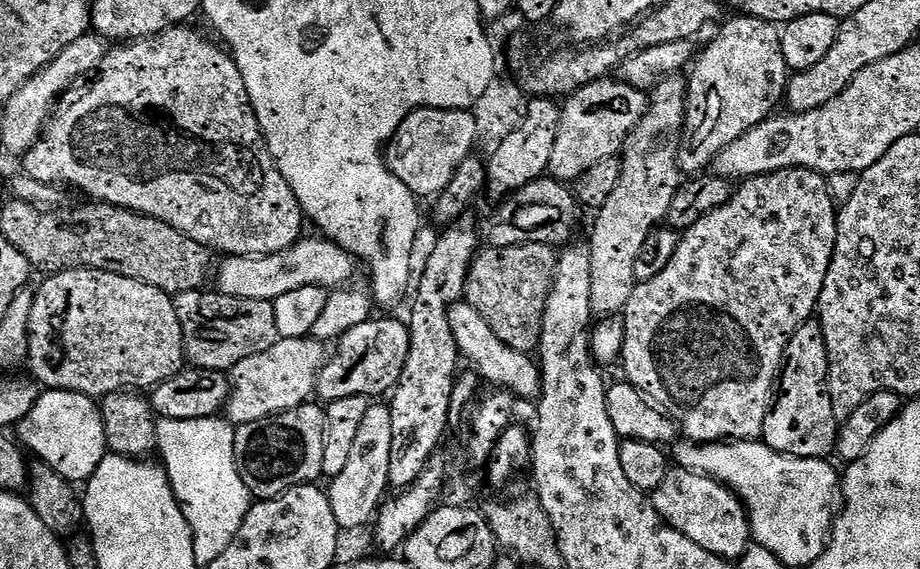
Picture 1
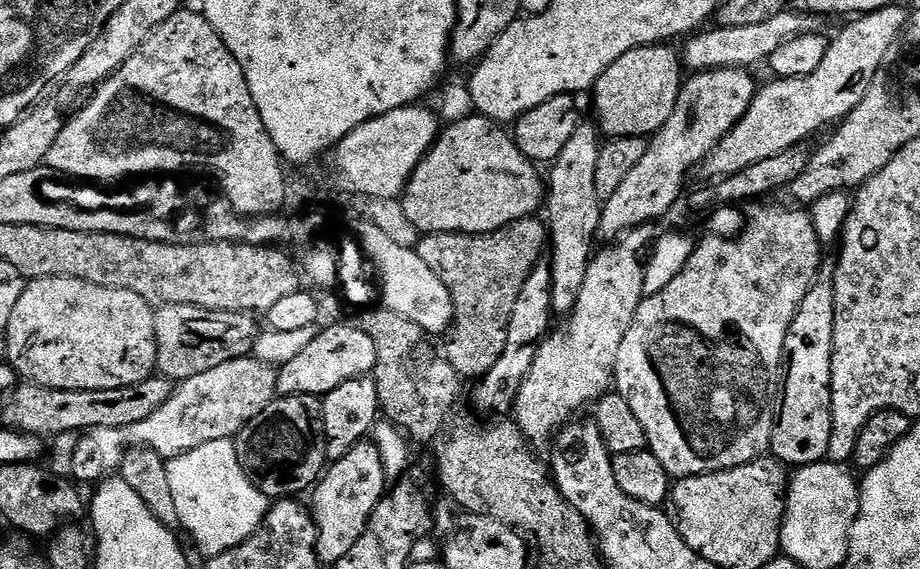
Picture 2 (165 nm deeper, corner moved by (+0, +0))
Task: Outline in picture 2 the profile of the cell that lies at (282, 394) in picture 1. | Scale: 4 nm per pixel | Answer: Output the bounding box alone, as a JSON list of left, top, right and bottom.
[51,355,277,486]

